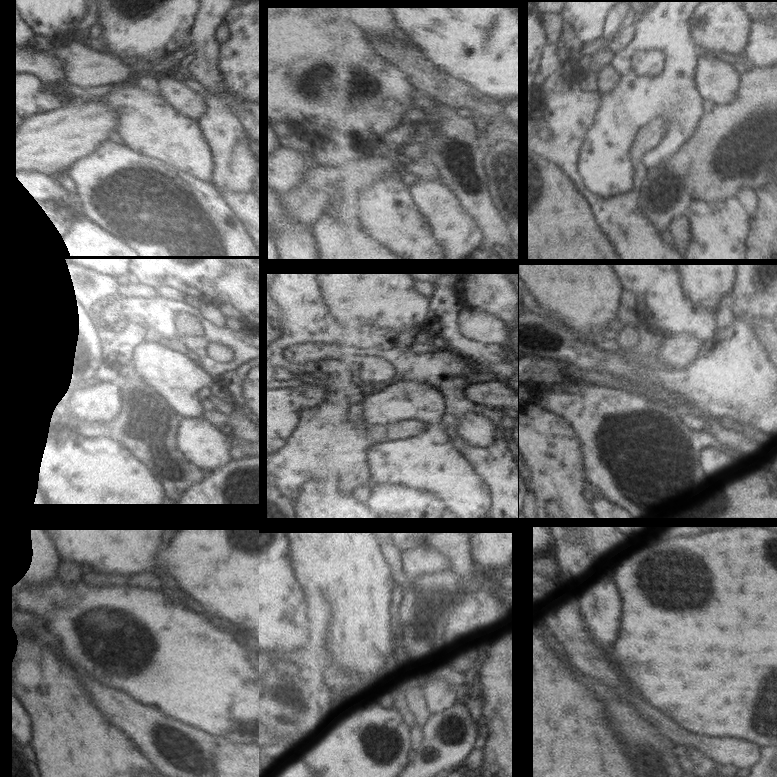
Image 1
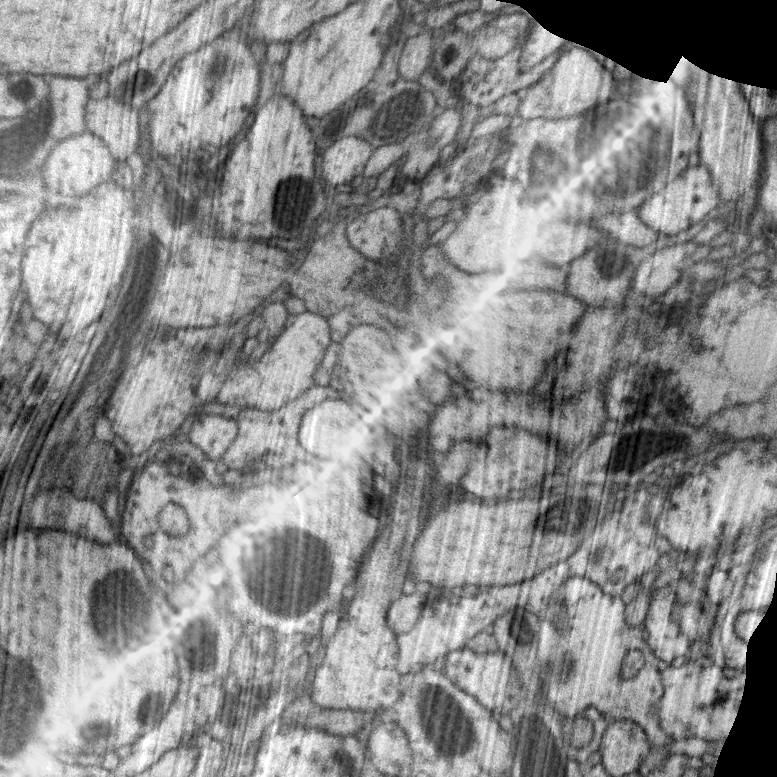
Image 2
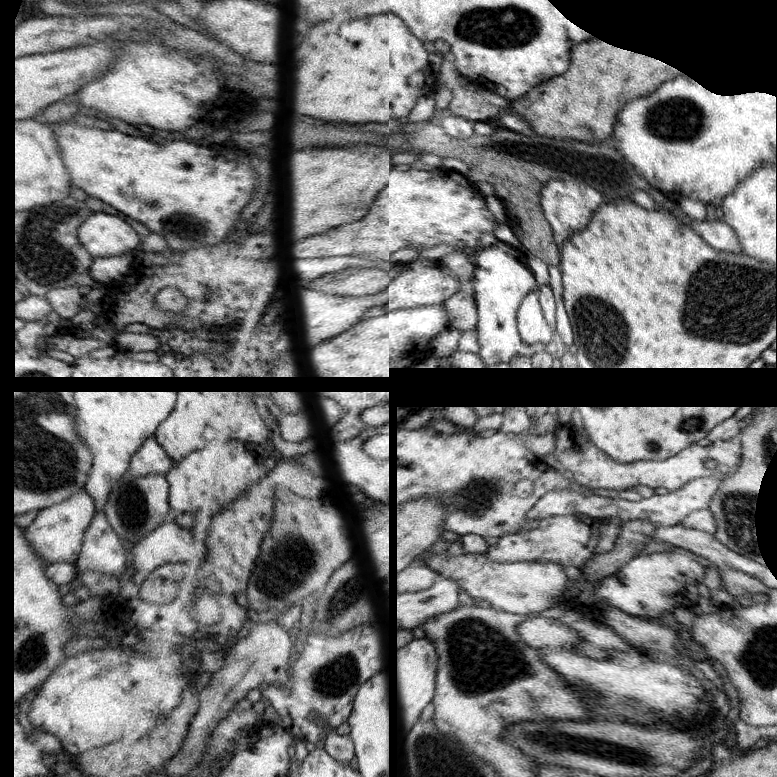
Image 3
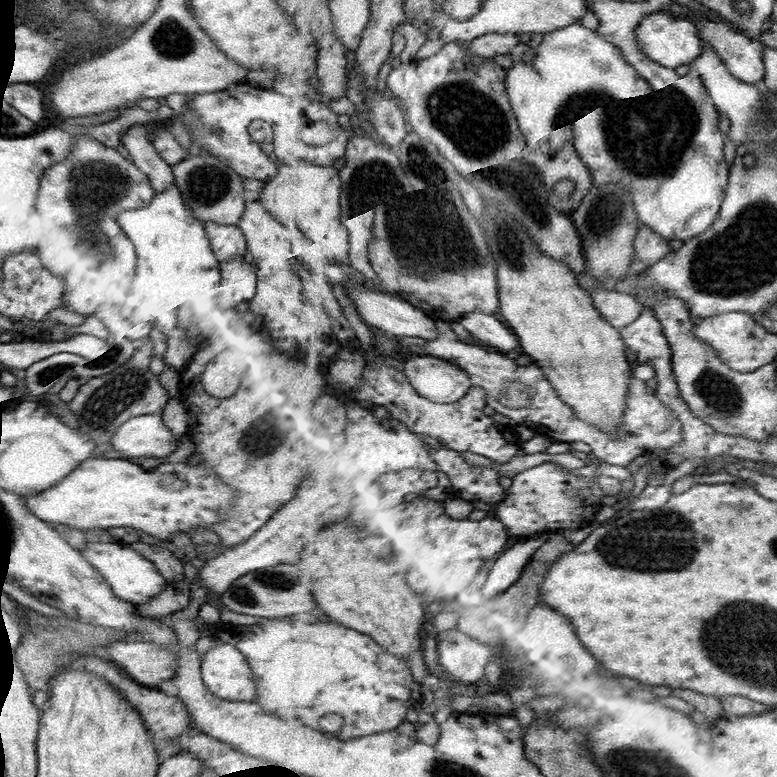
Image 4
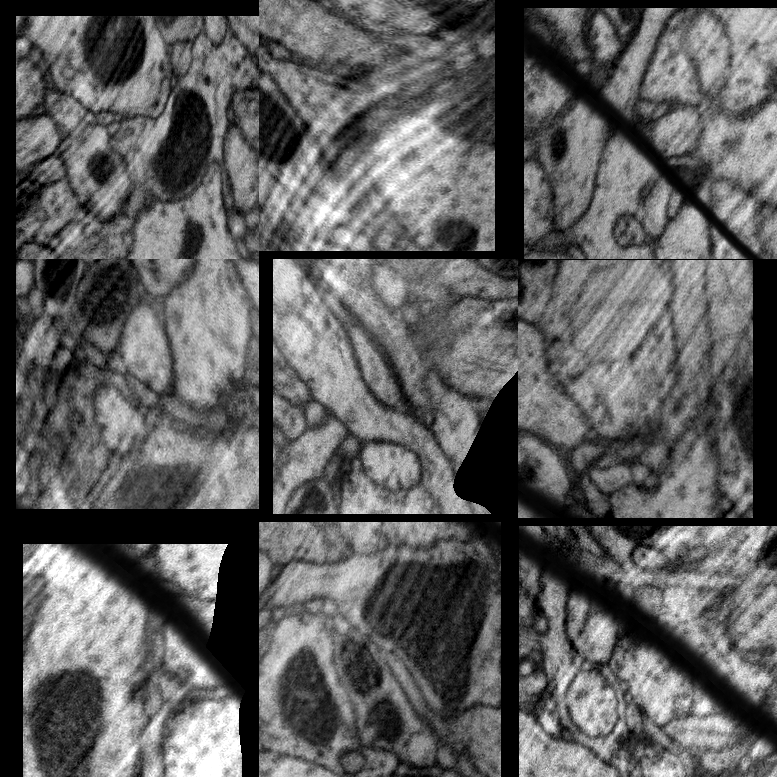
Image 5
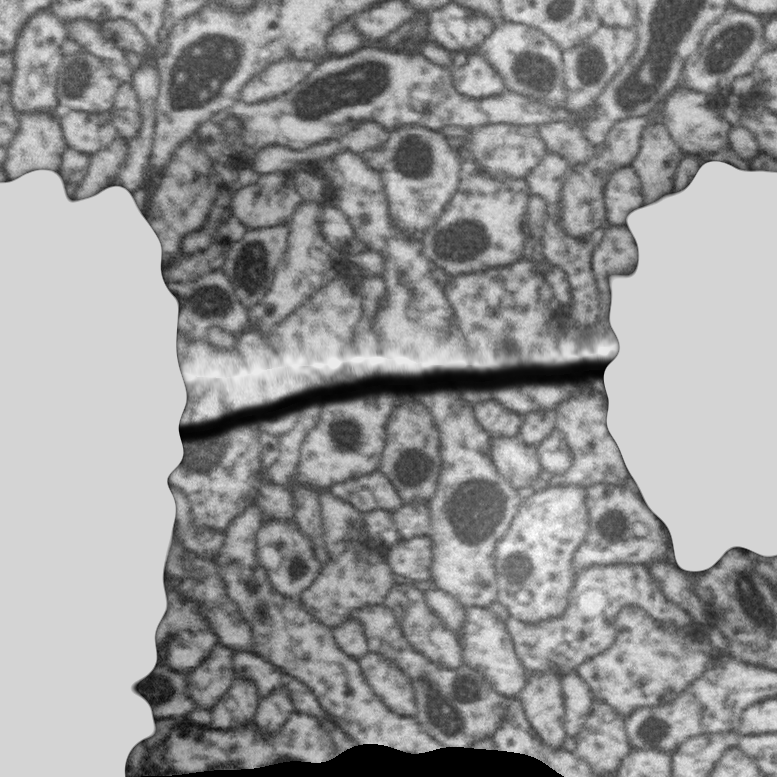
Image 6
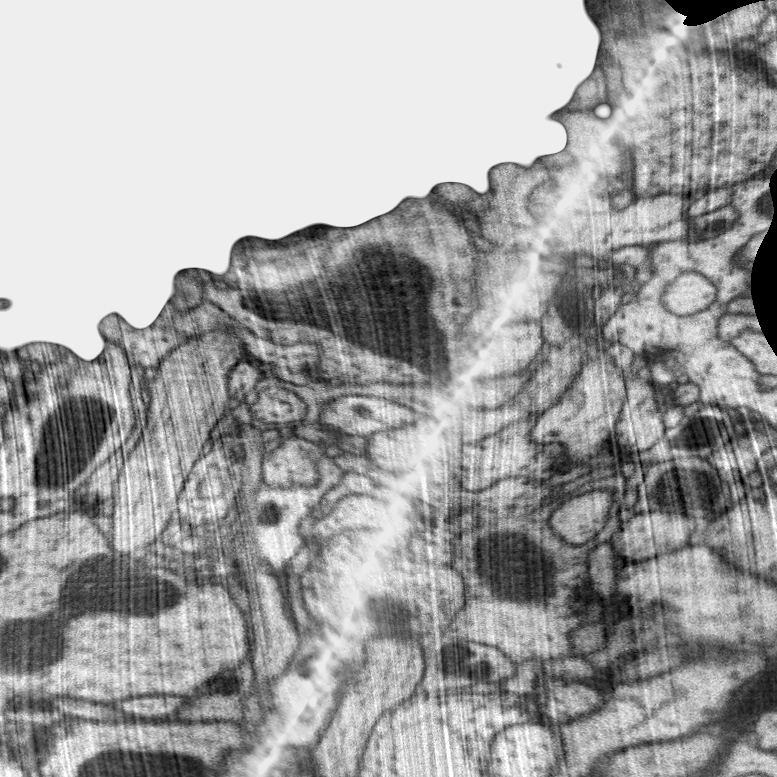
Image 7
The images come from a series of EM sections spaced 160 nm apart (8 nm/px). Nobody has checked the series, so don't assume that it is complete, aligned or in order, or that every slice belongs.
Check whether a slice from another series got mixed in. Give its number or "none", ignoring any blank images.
6

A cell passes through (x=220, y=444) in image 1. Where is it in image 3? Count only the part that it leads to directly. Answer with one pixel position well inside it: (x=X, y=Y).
(x=105, y=234)

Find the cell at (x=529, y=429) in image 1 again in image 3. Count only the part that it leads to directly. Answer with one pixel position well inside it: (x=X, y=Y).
(x=504, y=275)

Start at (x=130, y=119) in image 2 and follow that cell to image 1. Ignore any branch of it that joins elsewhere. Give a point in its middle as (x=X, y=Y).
(x=238, y=765)

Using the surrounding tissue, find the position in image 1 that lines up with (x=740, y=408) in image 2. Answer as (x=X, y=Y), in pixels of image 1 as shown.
(x=372, y=43)

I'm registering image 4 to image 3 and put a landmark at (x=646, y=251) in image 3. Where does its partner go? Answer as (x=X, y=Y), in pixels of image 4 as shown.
(x=657, y=643)

